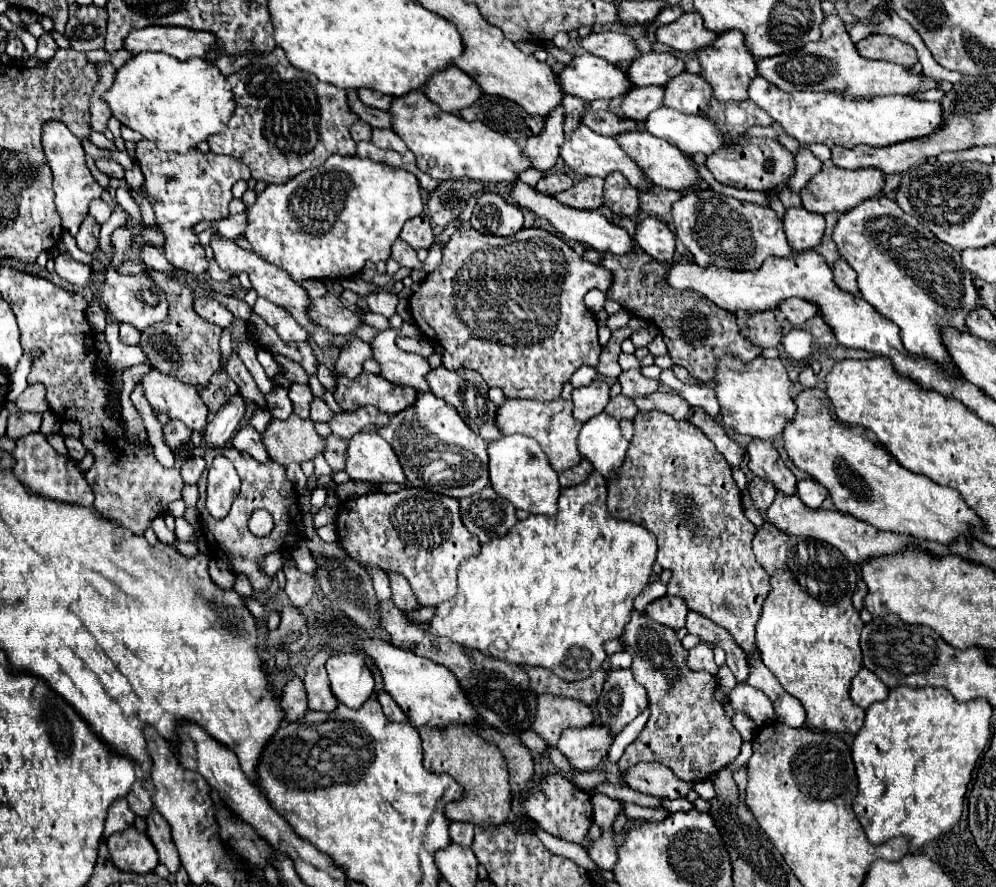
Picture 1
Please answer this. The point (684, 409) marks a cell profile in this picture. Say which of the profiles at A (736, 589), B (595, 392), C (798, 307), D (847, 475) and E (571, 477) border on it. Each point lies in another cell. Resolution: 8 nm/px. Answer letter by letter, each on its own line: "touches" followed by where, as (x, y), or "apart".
A: touches (665, 413)
B: apart
C: apart
D: apart
E: apart

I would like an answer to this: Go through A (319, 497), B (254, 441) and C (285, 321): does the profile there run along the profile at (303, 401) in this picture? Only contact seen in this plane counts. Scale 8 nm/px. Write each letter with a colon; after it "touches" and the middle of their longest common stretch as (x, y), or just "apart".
A: apart
B: apart
C: apart

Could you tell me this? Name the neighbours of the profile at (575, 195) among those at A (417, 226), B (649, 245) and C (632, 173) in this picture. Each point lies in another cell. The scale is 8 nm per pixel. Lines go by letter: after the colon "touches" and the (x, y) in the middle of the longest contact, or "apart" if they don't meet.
A: apart
B: apart
C: touches (595, 176)

